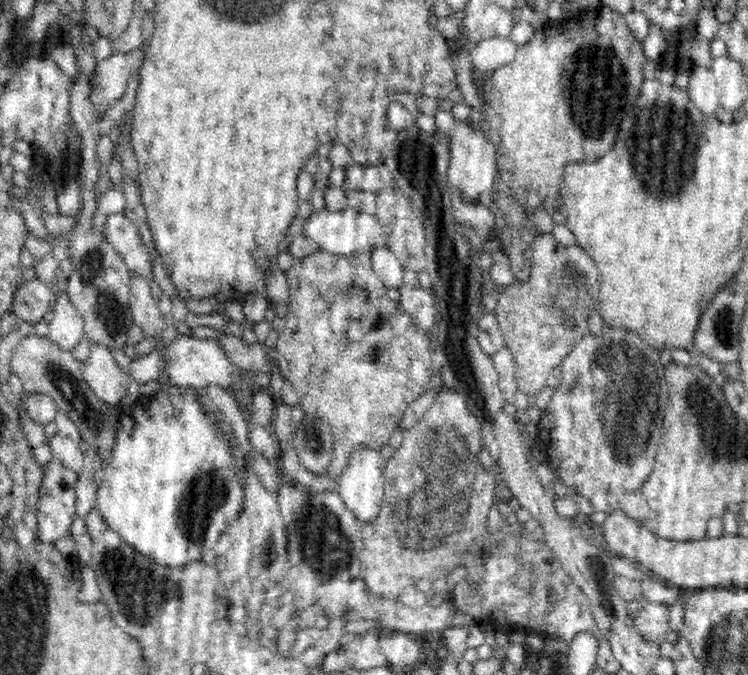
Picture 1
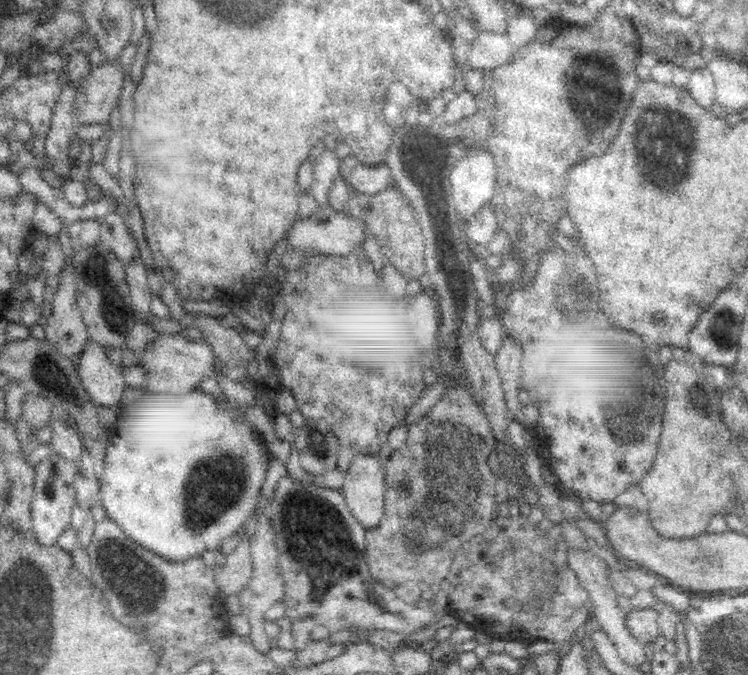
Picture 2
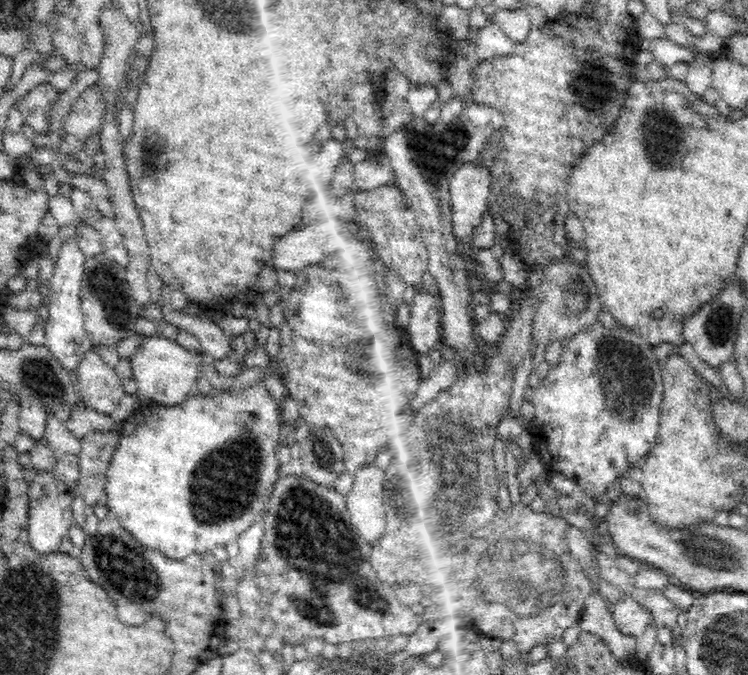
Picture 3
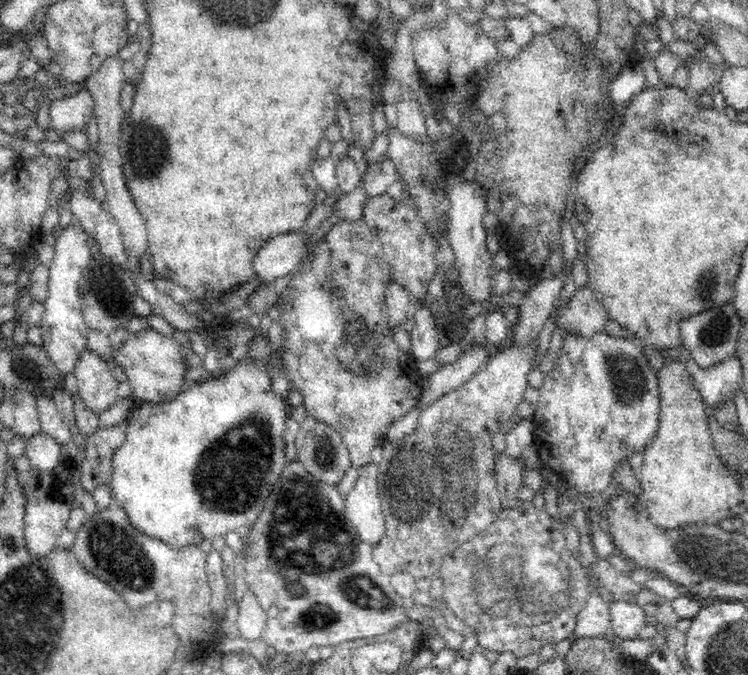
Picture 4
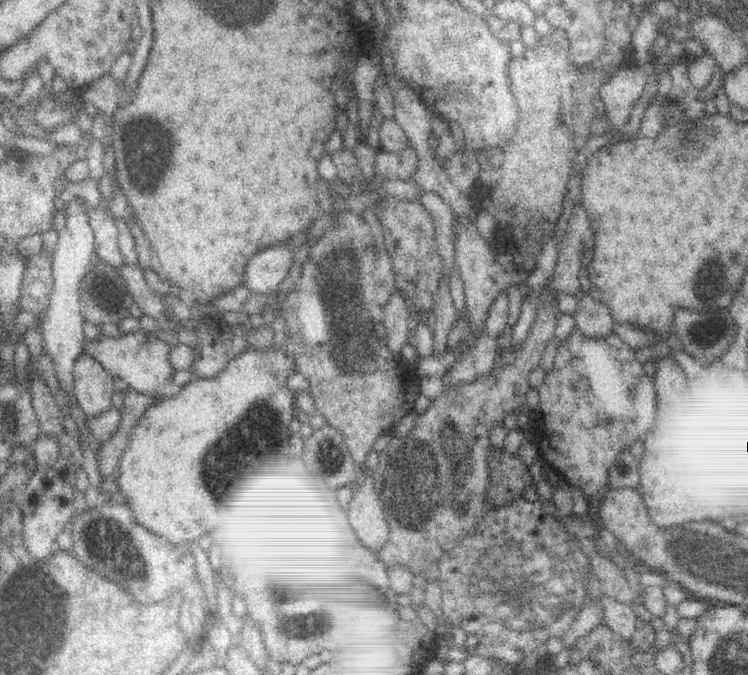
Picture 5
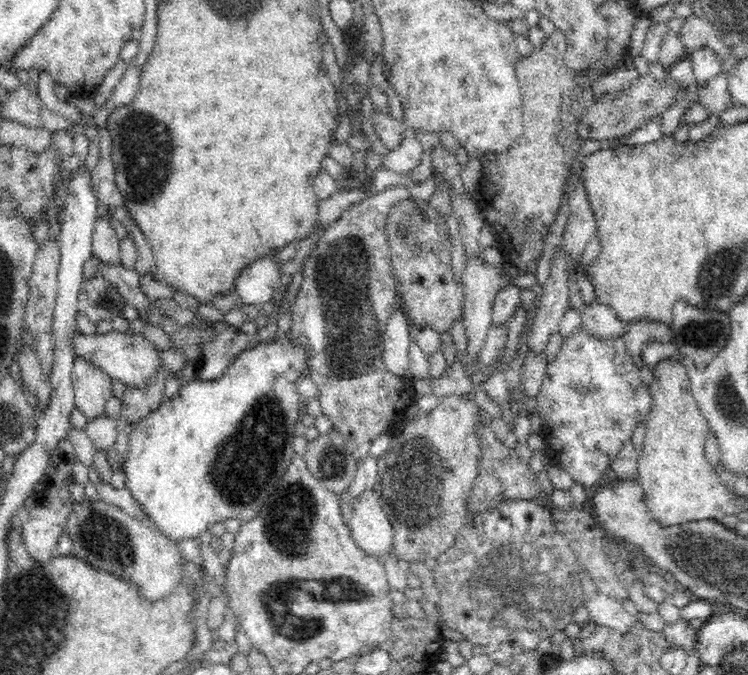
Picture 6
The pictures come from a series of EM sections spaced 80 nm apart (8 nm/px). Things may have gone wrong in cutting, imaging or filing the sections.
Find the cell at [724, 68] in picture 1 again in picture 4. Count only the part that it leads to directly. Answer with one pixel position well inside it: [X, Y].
[743, 88]

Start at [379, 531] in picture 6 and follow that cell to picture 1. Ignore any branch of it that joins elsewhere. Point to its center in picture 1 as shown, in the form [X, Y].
[362, 486]

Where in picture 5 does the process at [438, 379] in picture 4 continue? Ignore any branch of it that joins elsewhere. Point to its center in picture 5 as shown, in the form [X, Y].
[482, 358]

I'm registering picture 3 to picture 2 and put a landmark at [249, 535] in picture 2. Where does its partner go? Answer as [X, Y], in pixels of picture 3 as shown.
[250, 540]

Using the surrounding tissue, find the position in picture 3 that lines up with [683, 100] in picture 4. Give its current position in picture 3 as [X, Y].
[682, 95]

